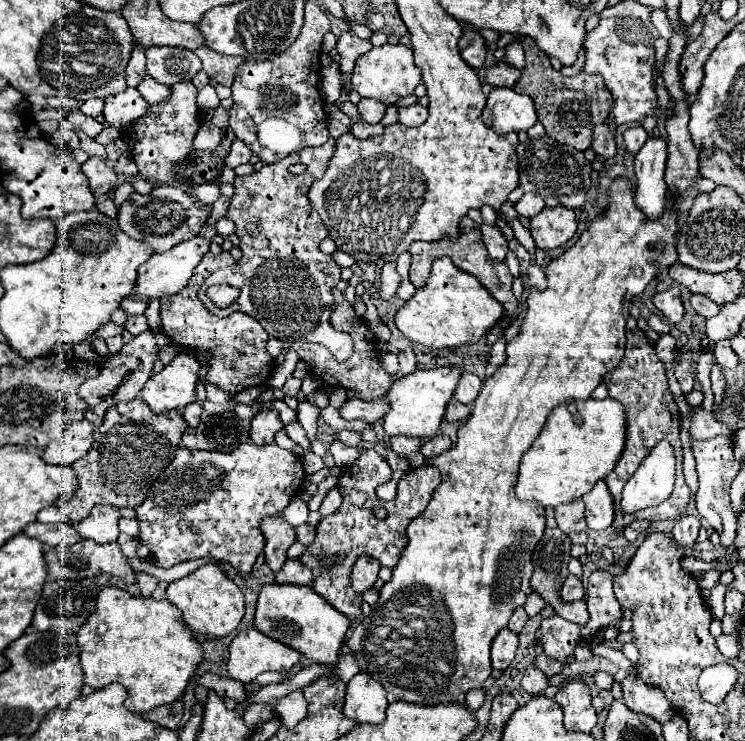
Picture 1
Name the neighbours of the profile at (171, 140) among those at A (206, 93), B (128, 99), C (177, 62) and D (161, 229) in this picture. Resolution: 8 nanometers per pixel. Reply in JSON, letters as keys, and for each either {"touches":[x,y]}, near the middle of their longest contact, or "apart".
{"A":{"touches":[196,102]},"B":{"touches":[138,118]},"C":{"touches":[180,81]},"D":{"touches":[166,183]}}

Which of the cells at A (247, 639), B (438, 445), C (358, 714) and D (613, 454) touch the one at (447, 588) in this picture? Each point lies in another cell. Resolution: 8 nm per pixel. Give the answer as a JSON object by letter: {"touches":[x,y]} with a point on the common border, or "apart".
{"A":"apart","B":{"touches":[440,454]},"C":{"touches":[379,682]},"D":{"touches":[526,451]}}

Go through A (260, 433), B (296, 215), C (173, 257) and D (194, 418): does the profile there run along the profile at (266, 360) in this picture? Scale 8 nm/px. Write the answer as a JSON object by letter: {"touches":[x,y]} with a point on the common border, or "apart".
{"A":"apart","B":{"touches":[255,320]},"C":{"touches":[188,280]},"D":"apart"}

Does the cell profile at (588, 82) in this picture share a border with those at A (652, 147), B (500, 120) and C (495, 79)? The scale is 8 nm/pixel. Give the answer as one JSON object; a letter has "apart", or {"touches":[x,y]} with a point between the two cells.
{"A":"apart","B":{"touches":[532,101]},"C":{"touches":[518,79]}}

